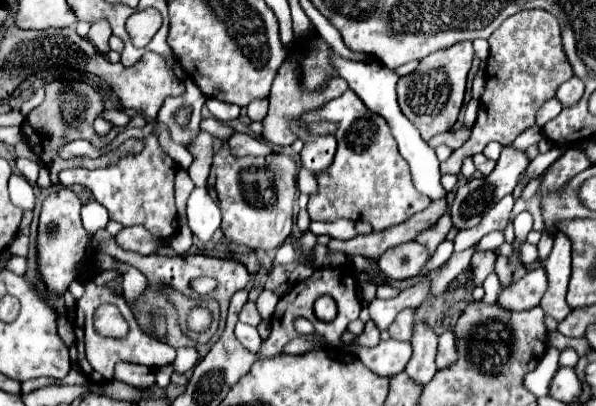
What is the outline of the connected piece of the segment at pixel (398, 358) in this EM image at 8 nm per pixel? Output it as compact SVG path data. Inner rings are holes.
M393 338L381 340L373 348L355 344L355 346L343 346L343 350L355 354L369 370L383 376L393 376L393 374L403 372L413 354L411 342L399 342Z

